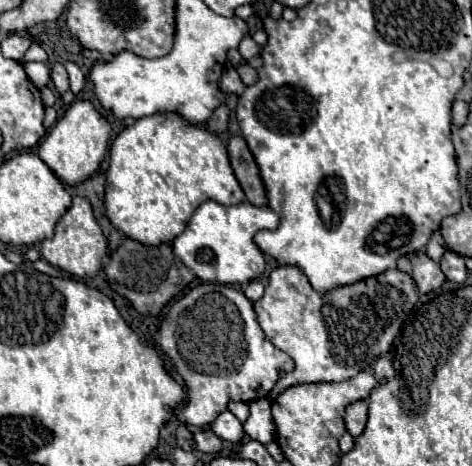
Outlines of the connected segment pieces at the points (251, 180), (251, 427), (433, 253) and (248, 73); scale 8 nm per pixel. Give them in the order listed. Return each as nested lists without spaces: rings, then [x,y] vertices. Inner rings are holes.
[[[231,136],[229,144],[227,144],[227,152],[229,152],[233,172],[239,180],[239,184],[243,186],[247,200],[255,206],[265,206],[267,204],[265,186],[263,186],[263,180],[259,174],[259,166],[255,162],[251,150],[247,148],[247,142],[241,136]]]
[[[259,398],[259,400],[253,400],[249,408],[251,408],[251,414],[245,422],[245,434],[251,440],[263,442],[263,444],[275,440],[275,422],[271,416],[271,402],[267,398]]]
[[[435,230],[435,232],[433,232],[433,238],[429,240],[429,244],[427,244],[425,252],[427,252],[427,256],[429,256],[431,260],[441,262],[441,256],[443,256],[443,252],[445,252],[445,242],[443,242],[443,238],[441,238],[441,232],[439,232],[439,230]]]
[[[241,64],[237,68],[237,72],[239,72],[239,76],[241,76],[241,80],[243,80],[245,86],[251,86],[253,82],[257,82],[257,70],[251,68],[249,64]]]

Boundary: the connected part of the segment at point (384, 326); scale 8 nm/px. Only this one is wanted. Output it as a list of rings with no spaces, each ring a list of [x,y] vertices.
[[[277,266],[269,276],[263,298],[253,302],[253,306],[265,336],[275,348],[293,358],[295,370],[279,378],[269,392],[269,400],[275,400],[289,386],[305,382],[343,382],[371,368],[379,356],[391,350],[417,298],[413,278],[395,268],[321,294],[313,290],[299,266]]]

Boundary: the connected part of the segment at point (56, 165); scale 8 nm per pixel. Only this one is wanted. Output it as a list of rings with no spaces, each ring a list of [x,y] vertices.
[[[79,100],[73,102],[65,116],[49,130],[49,134],[39,144],[37,154],[63,180],[65,186],[75,188],[79,182],[87,180],[99,170],[99,164],[107,154],[111,132],[109,120],[95,108],[95,104],[89,100]]]

